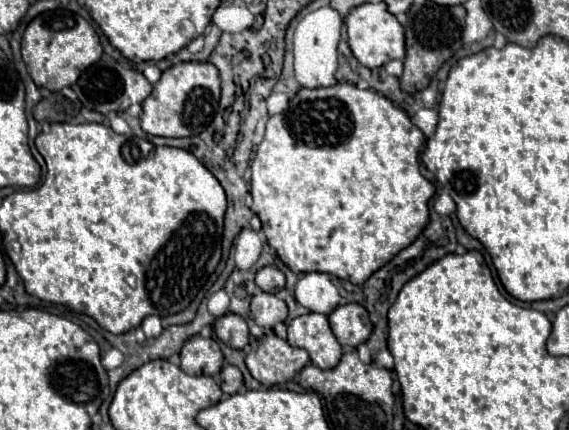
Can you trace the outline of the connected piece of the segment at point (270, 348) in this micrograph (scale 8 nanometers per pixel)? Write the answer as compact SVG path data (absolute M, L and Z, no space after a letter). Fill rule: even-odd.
M276 334L262 336L246 356L246 368L264 386L276 386L292 380L308 364L308 352L290 346Z

